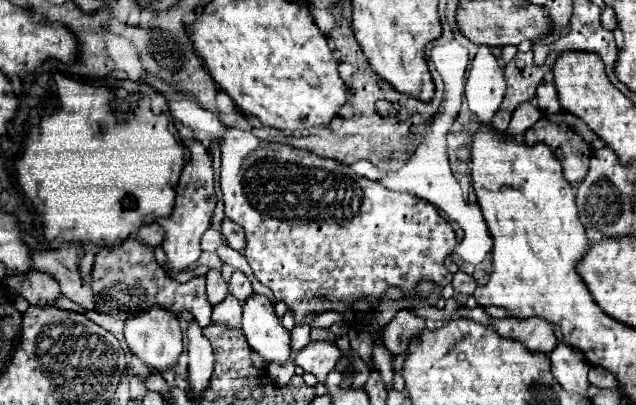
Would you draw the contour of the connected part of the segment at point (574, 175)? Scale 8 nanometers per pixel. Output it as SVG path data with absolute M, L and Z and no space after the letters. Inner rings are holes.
M542 116L532 128L526 130L524 140L526 144L544 142L546 146L550 146L550 150L562 162L564 176L568 182L580 182L586 176L592 148L568 124L558 124L552 118Z

